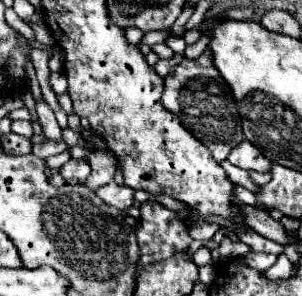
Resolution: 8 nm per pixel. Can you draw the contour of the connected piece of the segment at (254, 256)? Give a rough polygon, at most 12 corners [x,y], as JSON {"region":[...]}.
{"region":[[247,253],[245,263],[259,271],[269,269],[277,257],[271,253]]}

